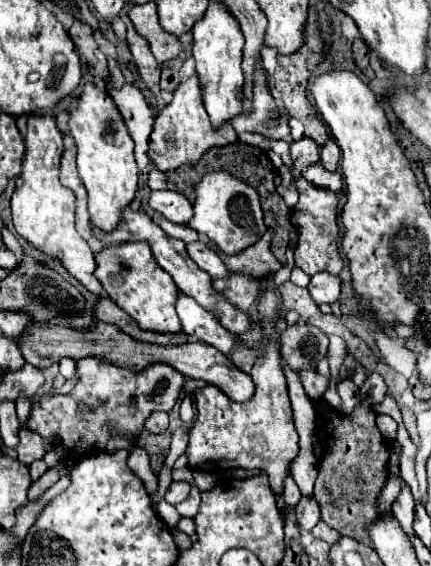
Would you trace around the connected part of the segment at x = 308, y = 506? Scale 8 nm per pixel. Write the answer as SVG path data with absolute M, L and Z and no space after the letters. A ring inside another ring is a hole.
M302 498L296 506L296 522L300 522L300 530L312 530L320 520L320 506L312 498Z

